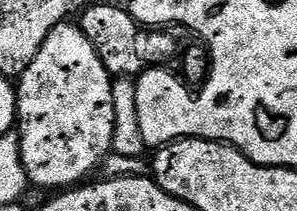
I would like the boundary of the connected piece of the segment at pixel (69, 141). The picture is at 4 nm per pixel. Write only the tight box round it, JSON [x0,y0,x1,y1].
[16,21,117,192]

